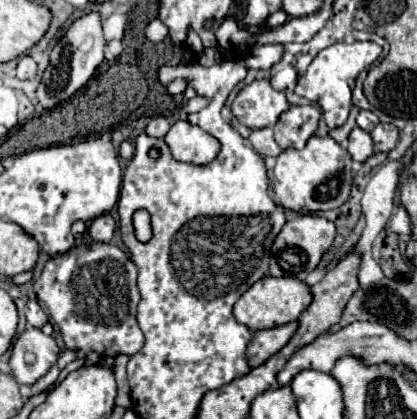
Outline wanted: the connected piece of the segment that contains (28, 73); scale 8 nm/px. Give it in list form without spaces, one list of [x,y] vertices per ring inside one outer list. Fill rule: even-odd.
[[[26,54],[26,56],[22,56],[22,58],[18,60],[16,72],[18,72],[18,78],[20,78],[20,80],[34,78],[34,76],[36,76],[36,62]]]

